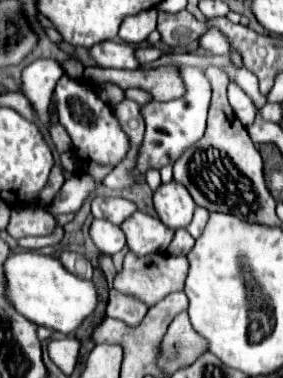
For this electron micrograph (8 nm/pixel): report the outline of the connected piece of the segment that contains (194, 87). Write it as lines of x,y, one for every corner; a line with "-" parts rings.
180,66
184,84
186,84
186,96
172,100
172,102
156,102
152,100
150,104
142,106
142,116
146,122
146,136
140,148
140,156
136,162
136,180
144,180
144,174
150,166
160,168
168,162
176,162
182,152
198,142
204,134
206,128
206,114
208,114
208,104
210,104
210,84
204,76
204,70
200,68
190,68
190,66

